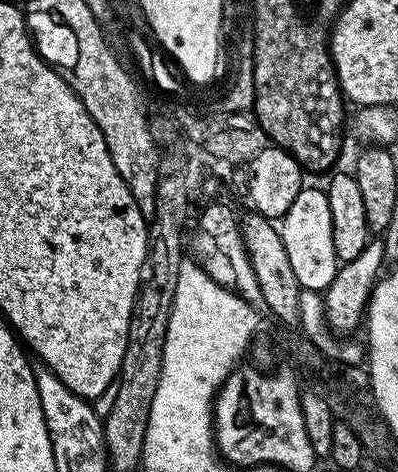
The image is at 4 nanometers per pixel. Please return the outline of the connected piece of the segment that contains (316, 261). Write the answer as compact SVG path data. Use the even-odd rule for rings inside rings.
M307 185L296 200L292 200L292 208L280 219L280 231L284 249L288 252L289 263L303 291L318 290L324 292L332 284L340 267L336 248L332 244L332 212L328 209L328 196L325 189Z

